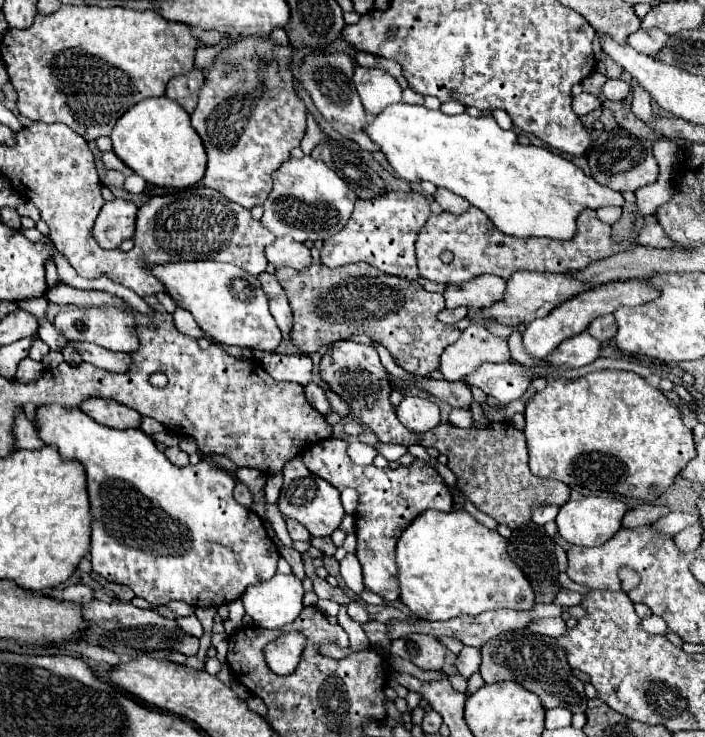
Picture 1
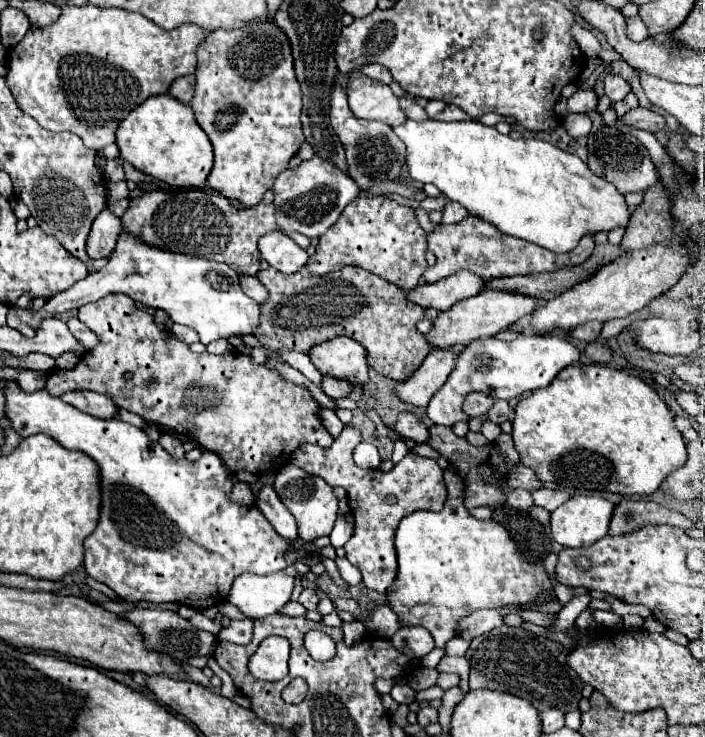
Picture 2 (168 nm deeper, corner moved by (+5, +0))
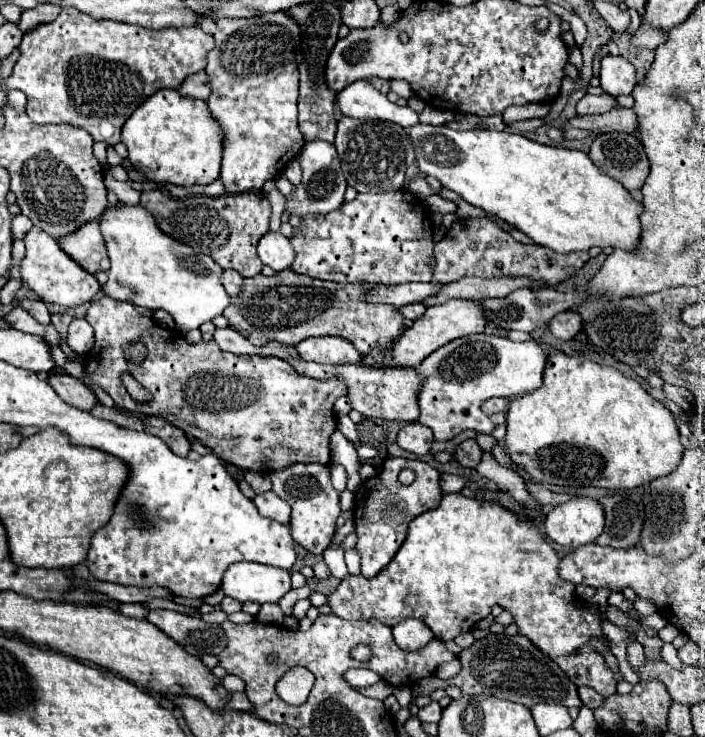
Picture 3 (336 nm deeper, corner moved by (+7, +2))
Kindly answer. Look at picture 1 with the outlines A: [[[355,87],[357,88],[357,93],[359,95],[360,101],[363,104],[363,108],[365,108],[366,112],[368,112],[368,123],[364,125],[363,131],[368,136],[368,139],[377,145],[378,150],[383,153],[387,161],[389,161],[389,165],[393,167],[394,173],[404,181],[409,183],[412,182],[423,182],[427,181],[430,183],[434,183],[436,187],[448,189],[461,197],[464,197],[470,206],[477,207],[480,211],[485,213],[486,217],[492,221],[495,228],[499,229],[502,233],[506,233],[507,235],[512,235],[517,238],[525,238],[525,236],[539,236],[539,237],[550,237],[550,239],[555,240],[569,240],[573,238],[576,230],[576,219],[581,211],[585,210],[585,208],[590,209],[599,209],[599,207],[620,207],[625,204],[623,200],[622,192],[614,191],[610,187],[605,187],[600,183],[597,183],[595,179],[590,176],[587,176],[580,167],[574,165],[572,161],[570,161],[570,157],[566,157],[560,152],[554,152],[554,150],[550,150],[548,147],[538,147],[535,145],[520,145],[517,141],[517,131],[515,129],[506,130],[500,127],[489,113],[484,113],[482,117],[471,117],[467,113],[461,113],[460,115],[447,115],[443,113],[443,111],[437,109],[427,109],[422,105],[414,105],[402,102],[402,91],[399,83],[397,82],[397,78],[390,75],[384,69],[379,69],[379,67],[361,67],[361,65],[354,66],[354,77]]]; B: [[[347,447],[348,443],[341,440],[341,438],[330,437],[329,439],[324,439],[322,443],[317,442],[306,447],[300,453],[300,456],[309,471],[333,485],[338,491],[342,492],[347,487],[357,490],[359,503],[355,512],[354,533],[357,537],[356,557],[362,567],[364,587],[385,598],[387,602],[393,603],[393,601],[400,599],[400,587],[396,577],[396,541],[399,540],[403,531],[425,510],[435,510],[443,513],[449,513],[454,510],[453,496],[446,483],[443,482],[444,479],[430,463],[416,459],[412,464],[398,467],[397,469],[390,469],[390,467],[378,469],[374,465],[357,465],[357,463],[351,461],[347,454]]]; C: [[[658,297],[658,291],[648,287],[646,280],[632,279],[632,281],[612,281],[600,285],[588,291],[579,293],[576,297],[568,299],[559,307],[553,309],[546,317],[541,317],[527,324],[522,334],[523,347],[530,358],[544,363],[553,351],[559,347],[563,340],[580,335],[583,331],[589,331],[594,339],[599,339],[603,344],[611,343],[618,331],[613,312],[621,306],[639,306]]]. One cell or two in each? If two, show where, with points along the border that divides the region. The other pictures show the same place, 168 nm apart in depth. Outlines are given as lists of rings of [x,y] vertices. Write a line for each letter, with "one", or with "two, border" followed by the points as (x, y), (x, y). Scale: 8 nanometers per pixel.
A: two, border (401, 102), (393, 102), (379, 112), (369, 115)
B: one
C: two, border (611, 314), (606, 313), (597, 316), (588, 325), (586, 330)

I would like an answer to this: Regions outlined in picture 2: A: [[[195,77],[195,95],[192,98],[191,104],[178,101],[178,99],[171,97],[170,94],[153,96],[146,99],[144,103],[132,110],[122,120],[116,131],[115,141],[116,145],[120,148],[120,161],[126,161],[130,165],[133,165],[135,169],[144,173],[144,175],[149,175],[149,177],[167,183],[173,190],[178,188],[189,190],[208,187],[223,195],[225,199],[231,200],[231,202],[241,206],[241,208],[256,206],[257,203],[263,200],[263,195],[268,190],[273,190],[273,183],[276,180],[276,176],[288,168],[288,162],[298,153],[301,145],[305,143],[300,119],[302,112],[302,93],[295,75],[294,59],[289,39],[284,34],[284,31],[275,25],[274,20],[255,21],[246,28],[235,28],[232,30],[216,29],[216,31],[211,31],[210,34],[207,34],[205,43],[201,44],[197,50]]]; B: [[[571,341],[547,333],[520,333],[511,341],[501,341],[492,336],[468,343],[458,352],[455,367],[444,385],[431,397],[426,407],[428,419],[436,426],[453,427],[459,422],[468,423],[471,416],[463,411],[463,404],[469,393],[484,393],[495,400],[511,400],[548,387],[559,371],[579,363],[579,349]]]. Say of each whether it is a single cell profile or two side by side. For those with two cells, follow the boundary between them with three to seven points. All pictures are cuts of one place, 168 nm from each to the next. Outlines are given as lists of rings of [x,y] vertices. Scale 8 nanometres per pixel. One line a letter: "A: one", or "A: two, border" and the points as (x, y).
A: two, border (191, 104), (195, 119), (212, 147), (213, 162), (207, 175), (206, 186)
B: one

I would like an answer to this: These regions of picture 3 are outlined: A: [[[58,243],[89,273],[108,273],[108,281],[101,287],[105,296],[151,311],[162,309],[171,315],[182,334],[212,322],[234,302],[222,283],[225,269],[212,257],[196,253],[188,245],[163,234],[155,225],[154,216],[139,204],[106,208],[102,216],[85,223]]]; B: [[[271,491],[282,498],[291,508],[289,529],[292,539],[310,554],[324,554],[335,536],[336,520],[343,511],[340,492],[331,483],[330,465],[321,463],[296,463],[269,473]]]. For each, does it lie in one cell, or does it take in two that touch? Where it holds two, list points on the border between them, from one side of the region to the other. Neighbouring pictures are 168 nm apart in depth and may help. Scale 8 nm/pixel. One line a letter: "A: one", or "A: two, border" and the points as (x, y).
A: two, border (99, 218), (99, 229), (105, 243), (105, 250), (109, 261), (107, 272)
B: one

